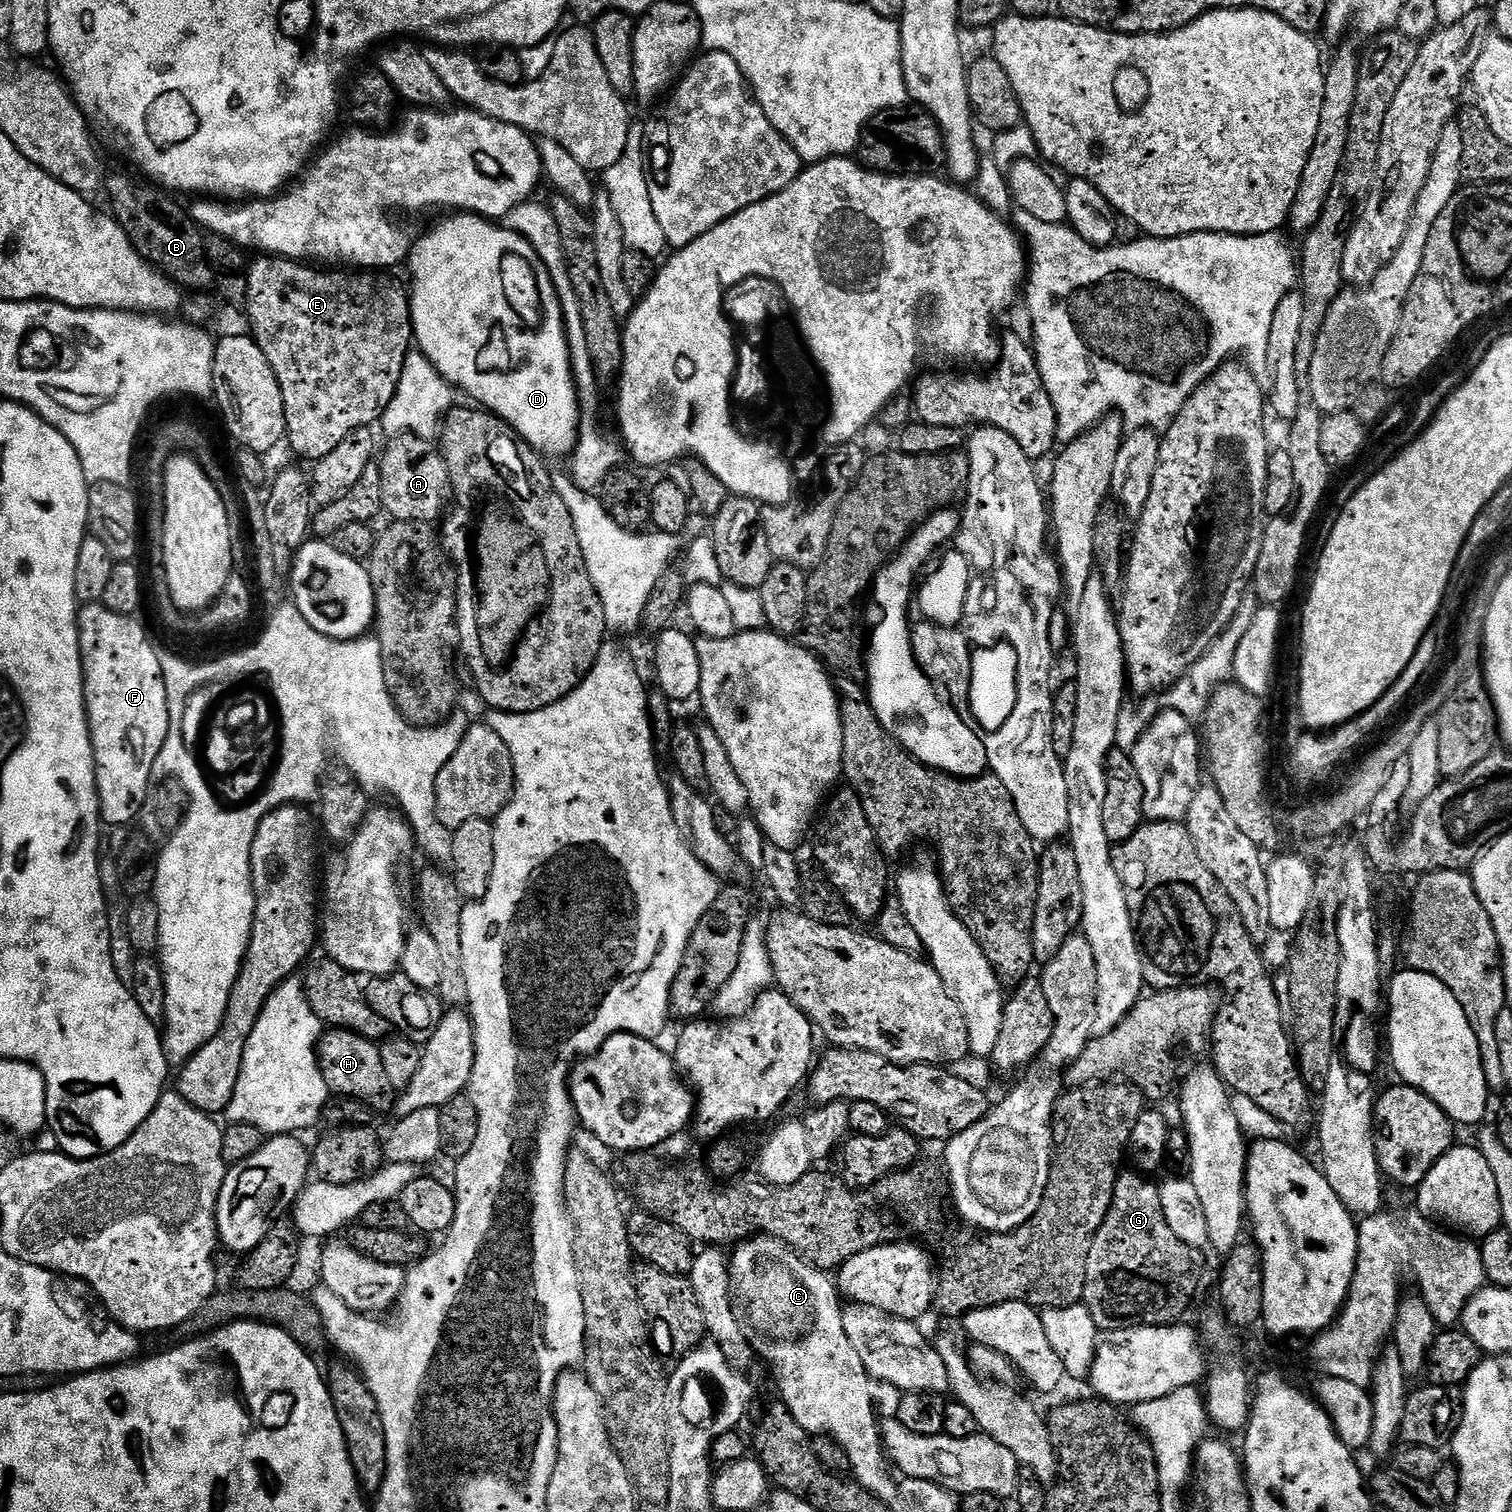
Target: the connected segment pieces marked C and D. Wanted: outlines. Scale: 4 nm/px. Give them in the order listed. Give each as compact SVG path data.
M758 1234L742 1240L736 1247L736 1253L730 1256L729 1268L732 1288L732 1308L733 1314L737 1320L738 1328L742 1331L749 1345L755 1351L757 1357L768 1360L774 1370L776 1382L780 1390L779 1399L781 1403L787 1406L790 1414L794 1415L794 1420L798 1426L802 1426L804 1430L811 1436L818 1436L823 1428L832 1430L833 1438L840 1444L840 1449L850 1460L850 1470L853 1479L857 1481L864 1489L870 1491L882 1502L893 1508L901 1505L900 1487L895 1475L891 1472L892 1468L887 1458L887 1453L883 1448L883 1436L880 1433L879 1417L876 1416L874 1404L874 1381L869 1373L865 1370L864 1363L860 1359L856 1349L852 1346L843 1322L843 1301L839 1293L835 1281L823 1269L819 1269L816 1265L808 1263L808 1261L799 1253L793 1251L788 1244L782 1243L778 1239L774 1239L767 1234Z
M475 214L445 216L448 217L441 224L434 225L410 248L415 347L453 389L461 388L472 399L469 401L503 418L537 453L545 457L564 456L567 452L569 455L578 443L582 413L576 378L572 375L564 311L548 267L532 249L531 242L506 226Z

